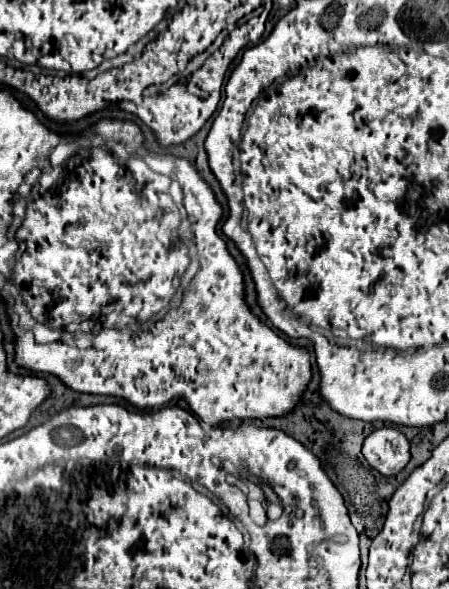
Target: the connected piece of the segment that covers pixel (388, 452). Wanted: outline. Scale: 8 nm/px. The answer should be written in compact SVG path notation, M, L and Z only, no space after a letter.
M395 428L373 430L363 442L363 456L383 476L397 476L409 462L409 440Z

